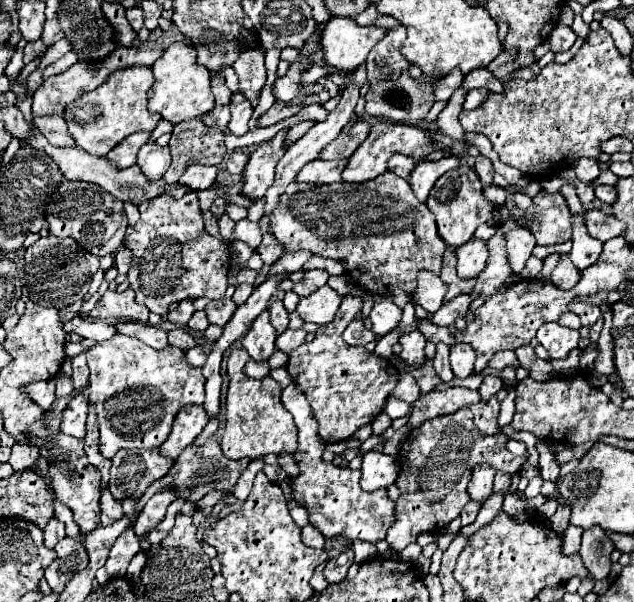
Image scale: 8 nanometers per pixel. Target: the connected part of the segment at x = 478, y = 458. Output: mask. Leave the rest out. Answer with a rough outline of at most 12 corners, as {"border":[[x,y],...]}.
{"border":[[465,407],[411,429],[387,543],[401,553],[469,503],[477,463],[515,473]]}

